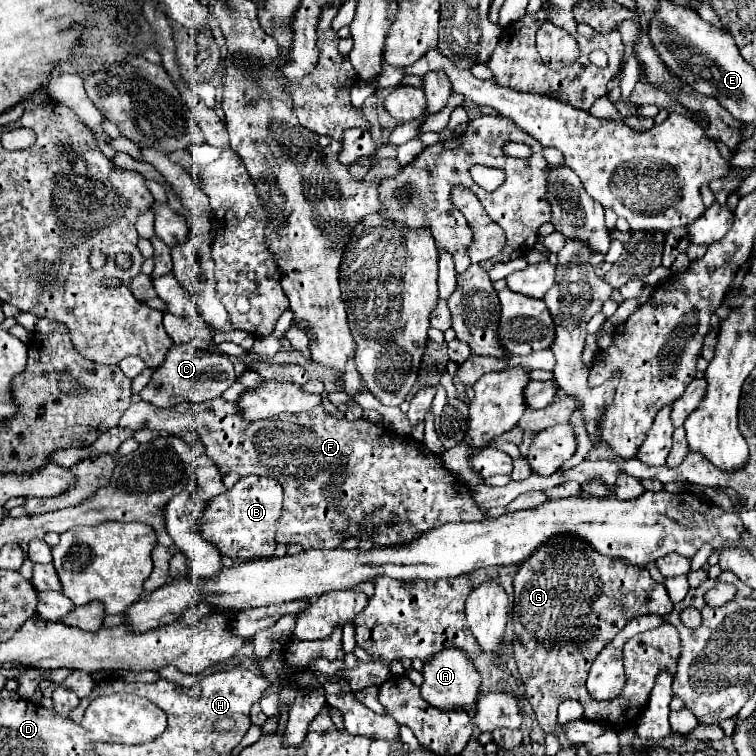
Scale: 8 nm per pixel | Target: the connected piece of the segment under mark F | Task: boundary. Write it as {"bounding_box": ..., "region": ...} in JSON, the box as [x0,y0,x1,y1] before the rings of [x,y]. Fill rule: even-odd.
{"bounding_box":[118,397,484,549],"region":[[[224,397],[204,403],[182,403],[170,409],[138,401],[122,413],[118,427],[130,431],[166,431],[170,435],[178,435],[186,429],[198,431],[206,447],[206,455],[214,459],[226,487],[232,487],[240,477],[246,475],[274,477],[284,489],[284,511],[276,529],[276,541],[282,545],[300,543],[304,549],[334,549],[346,537],[370,537],[374,545],[394,545],[412,541],[420,533],[444,523],[484,519],[484,513],[480,513],[480,509],[476,507],[470,489],[462,481],[458,481],[444,467],[442,459],[426,449],[424,443],[400,437],[386,425],[374,425],[364,419],[338,419],[322,409],[322,405],[298,415],[274,415],[274,419],[246,423],[246,419],[238,415],[238,403],[226,401]]]}

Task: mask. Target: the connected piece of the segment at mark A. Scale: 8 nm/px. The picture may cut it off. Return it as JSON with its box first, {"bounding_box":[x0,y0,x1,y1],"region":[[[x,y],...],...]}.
{"bounding_box":[420,647,480,711],"region":[[[446,647],[446,649],[438,651],[436,655],[432,655],[424,663],[422,675],[424,675],[424,683],[420,687],[422,697],[430,705],[444,709],[444,711],[448,711],[448,709],[466,709],[468,711],[480,693],[480,675],[474,669],[468,655],[458,647]]]}

